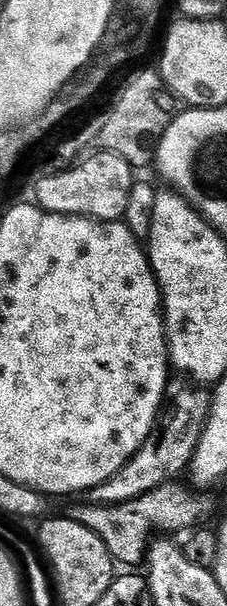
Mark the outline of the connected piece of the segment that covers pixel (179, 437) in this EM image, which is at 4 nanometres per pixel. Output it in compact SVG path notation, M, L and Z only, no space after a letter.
M175 381L168 382L167 384L167 394L166 398L169 400L167 402L164 402L160 412L159 412L159 418L157 420L157 429L152 431L151 436L148 437L148 439L143 442L141 445L141 449L137 452L135 456L131 458L125 466L121 470L119 470L117 473L113 473L111 477L109 477L104 483L101 485L97 485L96 487L91 488L89 492L89 498L90 502L95 505L106 505L109 503L124 503L125 501L133 501L134 499L139 499L142 497L145 493L149 493L150 491L156 491L157 488L170 484L172 482L171 479L174 477L175 474L178 473L178 471L183 470L183 472L188 468L189 462L192 458L192 456L195 453L196 445L199 443L199 434L203 431L203 424L207 421L207 413L211 409L211 395L208 394L208 392L203 392L206 390L203 389L196 389L194 386L188 385L189 387L186 387L183 383L175 383Z

